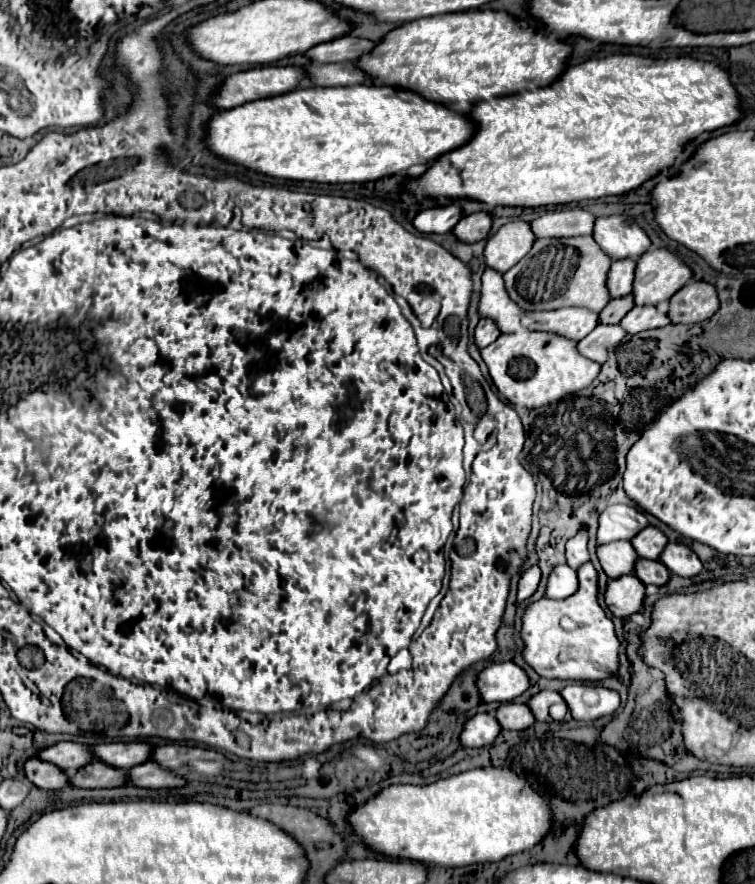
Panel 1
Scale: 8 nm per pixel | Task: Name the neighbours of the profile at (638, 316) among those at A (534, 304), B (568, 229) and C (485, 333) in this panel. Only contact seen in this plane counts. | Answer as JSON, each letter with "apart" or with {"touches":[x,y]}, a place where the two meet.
{"A":"apart","B":"apart","C":"apart"}

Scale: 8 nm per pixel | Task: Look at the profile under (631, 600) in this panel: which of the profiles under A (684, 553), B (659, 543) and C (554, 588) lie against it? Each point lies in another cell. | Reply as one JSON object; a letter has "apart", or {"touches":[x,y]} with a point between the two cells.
{"A":"apart","B":"apart","C":"apart"}

